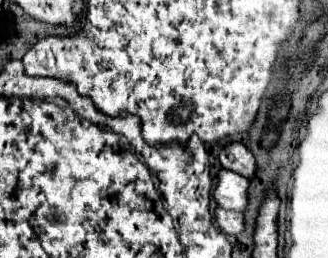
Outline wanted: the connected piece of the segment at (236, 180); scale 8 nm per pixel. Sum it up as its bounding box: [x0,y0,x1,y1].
[214,168,248,212]

